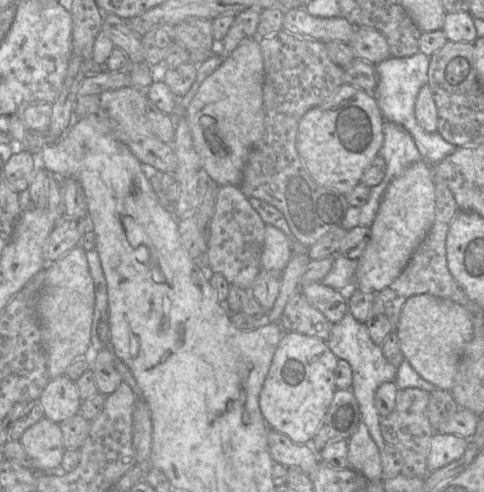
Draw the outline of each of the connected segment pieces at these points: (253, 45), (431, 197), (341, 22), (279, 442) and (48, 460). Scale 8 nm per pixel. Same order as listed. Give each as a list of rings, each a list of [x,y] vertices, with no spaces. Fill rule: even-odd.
[[[245,38],[202,82],[186,109],[194,147],[209,178],[219,186],[239,187],[248,154],[264,135],[263,84],[264,61],[259,38]]]
[[[420,159],[405,168],[387,186],[369,227],[370,238],[357,260],[354,289],[377,293],[389,286],[407,265],[434,219],[435,188],[432,167]]]
[[[305,8],[290,9],[283,18],[283,29],[286,32],[320,42],[337,40],[348,44],[356,27],[360,26],[355,26],[347,17],[315,17]]]
[[[268,428],[268,445],[272,459],[285,467],[297,467],[309,475],[321,461],[320,455],[303,444],[297,444],[286,435]]]
[[[47,417],[28,427],[18,440],[40,472],[61,471],[65,447],[59,423]]]

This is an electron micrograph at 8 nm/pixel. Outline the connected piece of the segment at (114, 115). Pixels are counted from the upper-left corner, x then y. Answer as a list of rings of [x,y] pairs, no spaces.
[[[125,87],[100,94],[77,96],[73,110],[74,118],[95,115],[108,128],[109,134],[124,143],[135,157],[165,173],[173,173],[177,167],[177,157],[173,148],[160,140],[152,131],[146,117],[148,97],[146,88]]]

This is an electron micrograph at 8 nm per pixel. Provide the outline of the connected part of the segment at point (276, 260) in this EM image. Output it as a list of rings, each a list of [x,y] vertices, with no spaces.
[[[265,224],[264,244],[261,255],[262,270],[283,271],[291,256],[291,244],[283,231]]]

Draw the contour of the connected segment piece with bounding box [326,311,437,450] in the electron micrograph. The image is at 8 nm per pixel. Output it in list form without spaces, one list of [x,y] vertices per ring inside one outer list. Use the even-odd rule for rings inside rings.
[[[349,311],[339,322],[332,324],[331,335],[326,343],[338,359],[350,364],[353,375],[351,391],[359,405],[360,421],[366,424],[372,439],[382,450],[386,442],[381,434],[380,415],[374,400],[377,388],[382,383],[394,382],[398,389],[419,388],[431,393],[437,387],[423,379],[406,359],[398,367],[389,363],[383,356],[380,345],[372,341],[366,324],[357,321]]]

